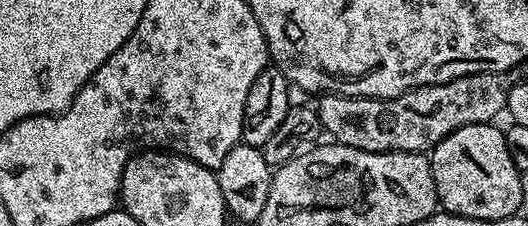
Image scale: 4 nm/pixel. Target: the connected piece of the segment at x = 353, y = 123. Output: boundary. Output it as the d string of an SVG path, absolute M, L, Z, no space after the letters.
M473 73L460 79L452 79L439 85L425 85L419 89L409 89L398 97L387 101L379 97L345 97L339 93L327 93L317 102L318 118L323 130L330 133L339 145L347 145L356 151L373 153L425 153L437 147L452 131L469 125L484 125L493 122L494 117L504 113L506 100L510 94L512 77L510 73Z

